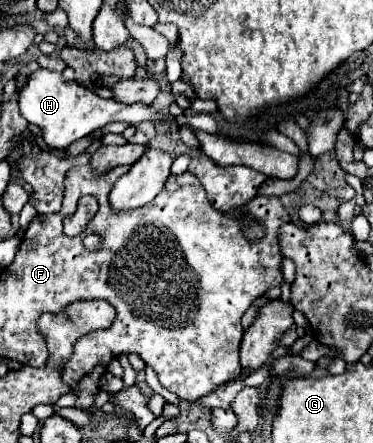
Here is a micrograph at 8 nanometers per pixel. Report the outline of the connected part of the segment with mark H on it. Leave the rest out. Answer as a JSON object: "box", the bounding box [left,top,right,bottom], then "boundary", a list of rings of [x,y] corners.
{"box":[19,69,159,149],"boundary":[[[37,69],[29,75],[27,83],[19,89],[19,109],[21,115],[37,125],[41,129],[41,137],[49,147],[55,149],[65,149],[73,141],[87,137],[95,129],[103,127],[105,123],[111,121],[125,121],[125,123],[139,123],[139,121],[155,121],[159,119],[157,113],[153,113],[151,107],[145,105],[125,105],[117,103],[113,99],[103,99],[95,95],[93,91],[87,91],[87,87],[75,83],[75,81],[65,81],[61,73],[51,71],[51,69]]]}

